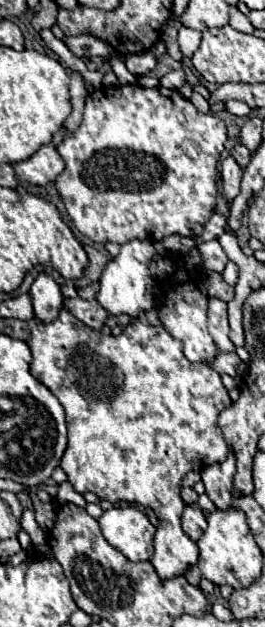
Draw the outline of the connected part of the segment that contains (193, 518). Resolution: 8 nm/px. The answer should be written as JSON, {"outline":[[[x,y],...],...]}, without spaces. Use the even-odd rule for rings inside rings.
{"outline":[[[186,507],[182,513],[182,529],[192,541],[198,541],[206,529],[206,519],[200,519],[198,511],[194,507]]]}

